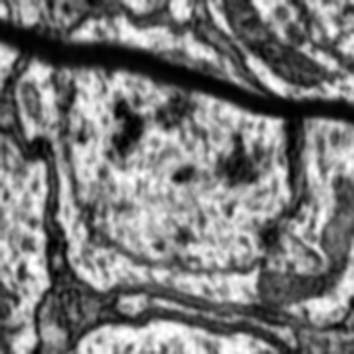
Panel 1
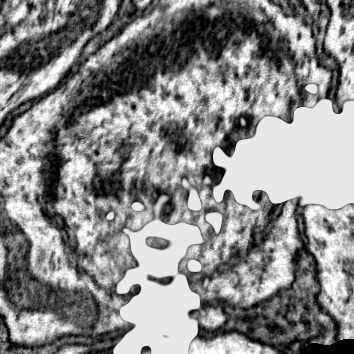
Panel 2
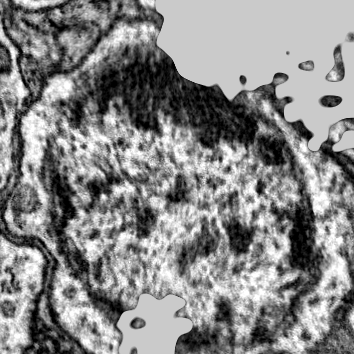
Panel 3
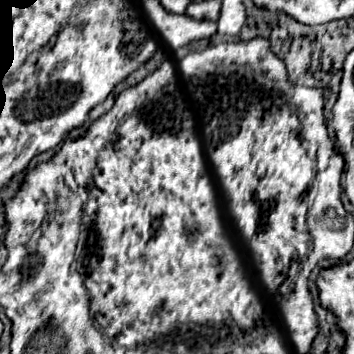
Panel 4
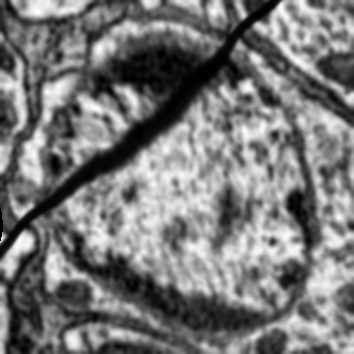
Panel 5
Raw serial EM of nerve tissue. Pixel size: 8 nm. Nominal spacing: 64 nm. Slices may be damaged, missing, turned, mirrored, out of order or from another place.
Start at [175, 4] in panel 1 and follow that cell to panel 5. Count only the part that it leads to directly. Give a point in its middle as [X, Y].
[214, 9]

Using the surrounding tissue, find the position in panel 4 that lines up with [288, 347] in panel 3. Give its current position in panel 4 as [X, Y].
[99, 342]

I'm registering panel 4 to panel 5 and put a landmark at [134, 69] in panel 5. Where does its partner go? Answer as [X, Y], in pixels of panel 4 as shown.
[250, 85]

